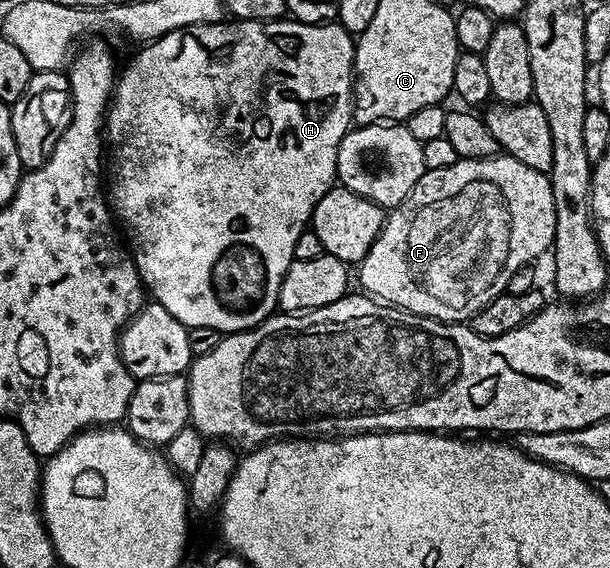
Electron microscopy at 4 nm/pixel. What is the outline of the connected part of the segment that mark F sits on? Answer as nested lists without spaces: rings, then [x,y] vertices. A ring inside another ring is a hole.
[[[497,155],[486,159],[458,159],[450,167],[430,169],[424,172],[422,179],[414,183],[414,191],[410,191],[407,199],[387,214],[378,239],[358,263],[361,285],[359,288],[365,294],[375,297],[377,301],[394,305],[398,309],[405,309],[414,315],[422,315],[439,321],[468,323],[471,322],[475,313],[482,311],[482,307],[486,307],[486,303],[490,303],[496,296],[507,290],[513,273],[531,266],[533,264],[531,261],[538,260],[544,252],[545,256],[553,248],[555,240],[556,212],[554,211],[552,183],[548,173],[539,173],[534,167],[526,167],[526,163],[507,155]]]

